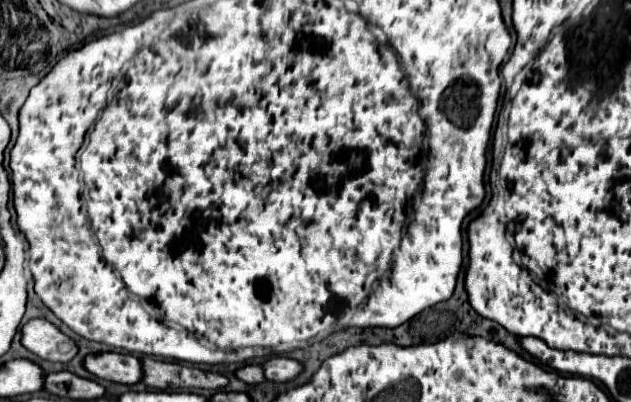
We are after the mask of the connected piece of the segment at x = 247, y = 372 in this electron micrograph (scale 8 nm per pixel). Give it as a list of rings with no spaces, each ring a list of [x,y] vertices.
[[[248,364],[240,370],[236,370],[236,376],[240,380],[244,380],[246,384],[262,384],[266,380],[264,376],[264,368],[262,366],[256,366],[256,364]]]

